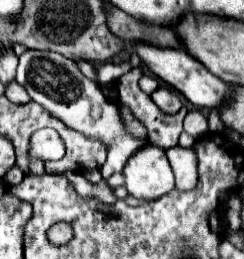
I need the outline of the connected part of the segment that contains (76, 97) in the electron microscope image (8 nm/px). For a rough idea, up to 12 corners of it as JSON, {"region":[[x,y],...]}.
{"region":[[26,50],[18,84],[54,118],[108,148],[122,172],[134,138],[98,84],[56,52]]}

